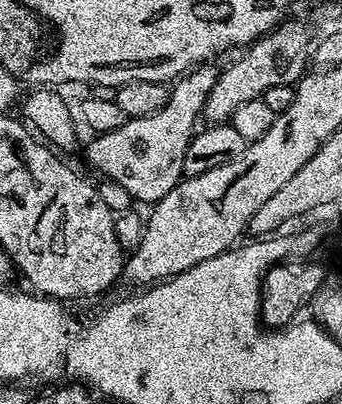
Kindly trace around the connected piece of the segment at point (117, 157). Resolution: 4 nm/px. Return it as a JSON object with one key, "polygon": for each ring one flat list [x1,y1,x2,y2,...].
{"polygon":[[213,64,194,66,188,74,176,79,169,90,165,105,142,118,131,118,114,131,90,137,85,146,85,162,98,170,108,181,127,188,129,195,140,202,156,204,175,188,183,177,183,156,187,156,189,141,198,129,197,118,202,117,205,101,215,88,219,73]]}

